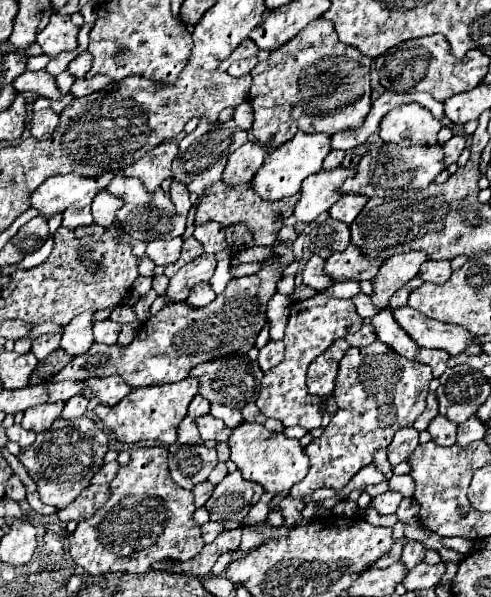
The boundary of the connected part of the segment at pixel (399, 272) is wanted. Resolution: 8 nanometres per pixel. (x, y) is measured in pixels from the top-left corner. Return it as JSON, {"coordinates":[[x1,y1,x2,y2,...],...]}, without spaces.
{"coordinates":[[412,250,412,252,396,254,396,256,388,258,388,262,380,268,378,276,372,280,372,284,374,284,372,300,374,300,376,308,386,308,390,296,396,290,400,290,406,282,410,282,426,260,430,260,430,258,422,250]]}

